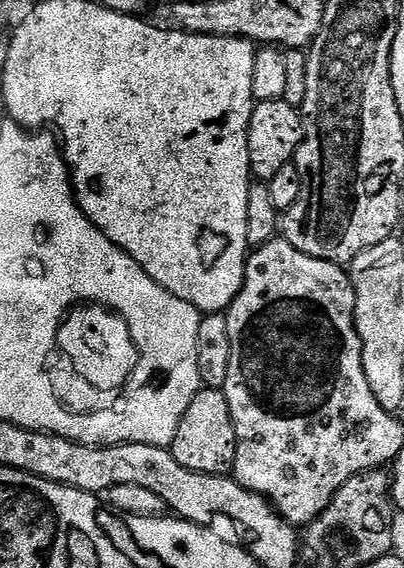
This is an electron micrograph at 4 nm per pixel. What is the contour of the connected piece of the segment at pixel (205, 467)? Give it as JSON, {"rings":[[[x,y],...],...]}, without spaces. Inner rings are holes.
{"rings":[[[205,387],[198,391],[191,405],[187,405],[187,413],[183,413],[183,421],[179,421],[179,429],[171,450],[179,465],[195,473],[229,475],[232,472],[237,452],[237,438],[224,390]]]}

